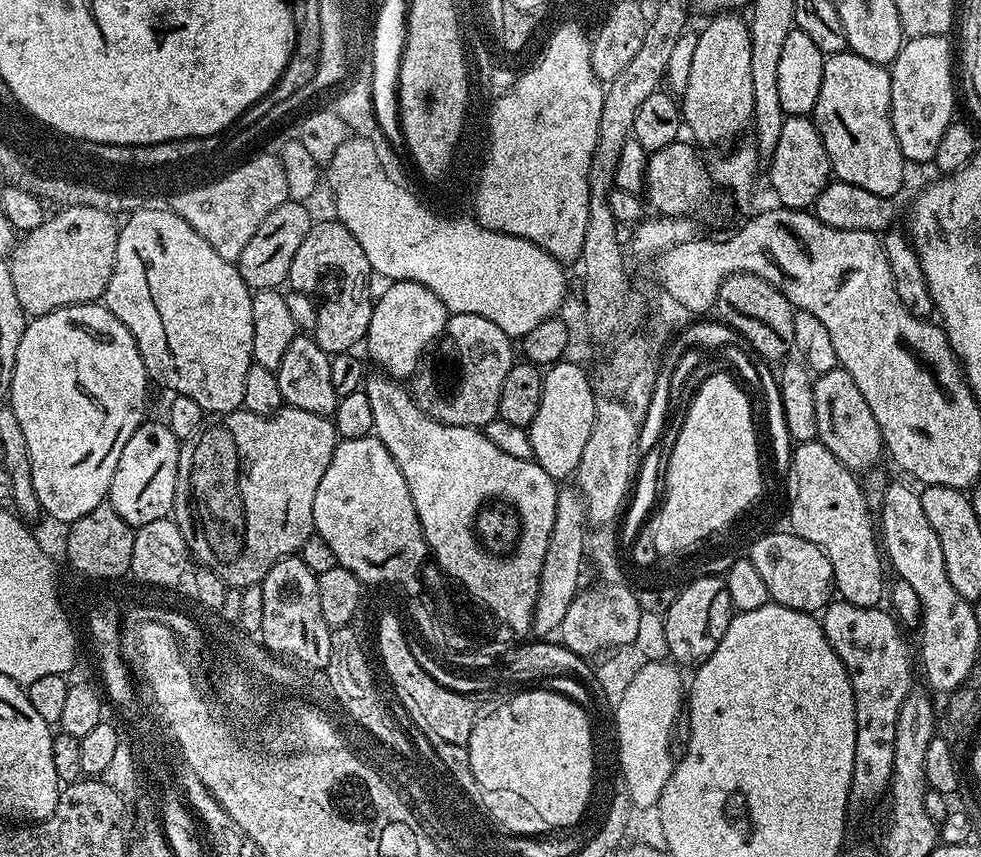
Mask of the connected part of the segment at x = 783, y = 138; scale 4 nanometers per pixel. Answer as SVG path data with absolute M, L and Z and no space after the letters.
M789 116L784 119L782 135L778 137L778 146L774 146L774 154L767 168L768 180L780 199L777 201L783 207L808 210L815 205L818 194L822 194L822 190L834 176L815 119L808 116Z

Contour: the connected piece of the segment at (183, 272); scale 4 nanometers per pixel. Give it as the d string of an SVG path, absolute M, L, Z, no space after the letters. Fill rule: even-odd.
M144 207L133 211L129 220L119 225L114 274L110 274L102 303L126 330L130 330L130 324L144 324L144 320L152 318L164 324L162 314L166 314L174 354L174 366L168 366L172 372L168 372L167 391L194 398L208 414L235 412L244 403L242 390L246 390L246 374L254 362L253 289L242 278L239 267L222 258L206 238L162 238L158 214ZM182 242L204 244L204 248L184 250L198 254L164 254L164 246L172 246L168 252L182 252L180 248L186 246Z

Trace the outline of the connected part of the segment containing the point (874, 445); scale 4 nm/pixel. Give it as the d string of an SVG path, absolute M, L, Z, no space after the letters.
M837 366L819 373L812 381L812 389L814 415L818 418L816 439L850 471L857 474L870 471L879 462L880 455L885 455L886 449L878 422L874 422L874 414L870 414L870 406L866 406L866 398L862 398L862 390L858 390L854 378L850 378L845 368Z

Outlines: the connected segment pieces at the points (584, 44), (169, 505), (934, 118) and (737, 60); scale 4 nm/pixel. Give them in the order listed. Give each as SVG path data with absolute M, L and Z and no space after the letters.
M561 23L559 41L549 51L546 63L525 77L521 89L507 97L506 102L500 102L498 118L492 120L494 162L486 170L480 206L474 213L484 228L526 238L561 262L580 259L591 198L588 175L599 142L599 119L606 88L592 69L591 48L589 33L579 23Z
M149 419L138 426L134 434L130 434L130 442L122 450L122 458L118 458L118 470L114 470L114 478L110 482L107 503L122 519L131 524L133 529L146 526L146 522L158 522L165 519L173 511L176 502L176 479L178 478L178 462L180 461L181 441L168 429L167 423Z
M927 36L926 38L908 38L892 60L890 71L890 118L894 138L898 138L898 150L902 150L905 161L912 164L929 164L938 154L938 142L942 134L954 122L952 111L956 108L956 92L952 89L952 48L948 45L948 36Z
M720 14L704 29L699 29L694 59L690 65L690 78L686 82L686 90L682 93L682 120L692 131L691 139L700 144L728 144L735 136L752 128L754 114L754 85L750 75L750 30L749 21L740 14Z

